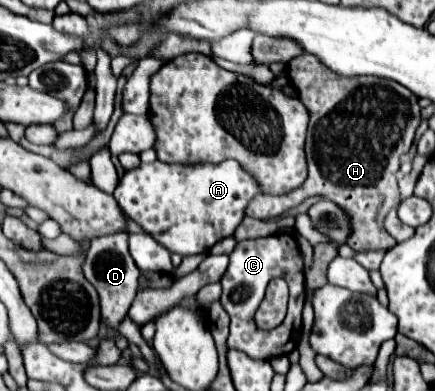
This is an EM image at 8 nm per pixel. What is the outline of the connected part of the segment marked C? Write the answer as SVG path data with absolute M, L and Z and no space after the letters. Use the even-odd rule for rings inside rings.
M276 233L268 237L240 241L230 253L228 271L224 273L220 283L222 283L220 303L232 319L230 337L228 337L230 349L244 351L254 359L272 359L296 349L302 335L302 307L306 299L306 289L304 289L304 263L300 261L300 251L296 249L296 241L292 235ZM278 275L286 275L286 283L289 287L287 315L280 327L264 331L256 327L254 313L258 309L260 299L264 297L266 283Z

